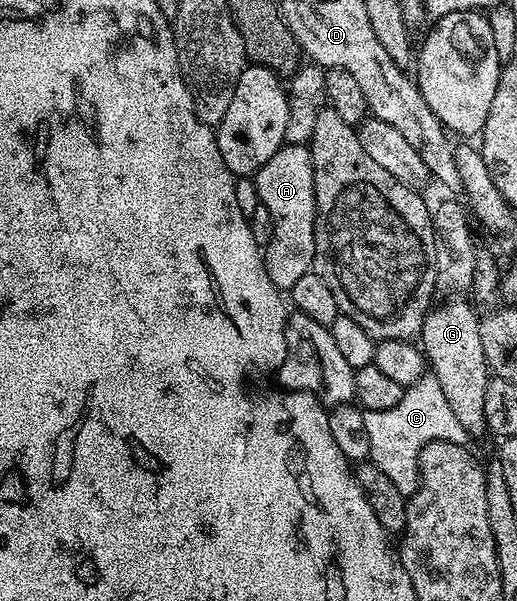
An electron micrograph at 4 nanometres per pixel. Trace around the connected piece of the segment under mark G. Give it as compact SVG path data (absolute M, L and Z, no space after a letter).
M451 296L428 310L423 321L421 349L426 357L429 372L441 384L441 392L445 392L445 400L449 404L457 420L461 420L461 428L469 436L488 433L485 420L485 388L489 381L489 367L485 360L485 348L481 348L481 332L479 331L480 315L475 314L473 307L463 296Z

